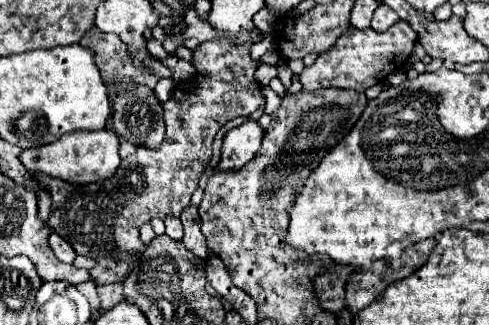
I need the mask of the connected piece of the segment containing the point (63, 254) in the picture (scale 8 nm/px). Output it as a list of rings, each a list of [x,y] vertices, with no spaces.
[[[50,234],[50,246],[52,246],[52,250],[54,250],[54,254],[56,254],[56,258],[60,260],[60,262],[66,262],[66,264],[72,264],[74,262],[74,258],[76,258],[76,252],[72,250],[72,246],[64,240],[64,238],[60,238],[58,234]]]

